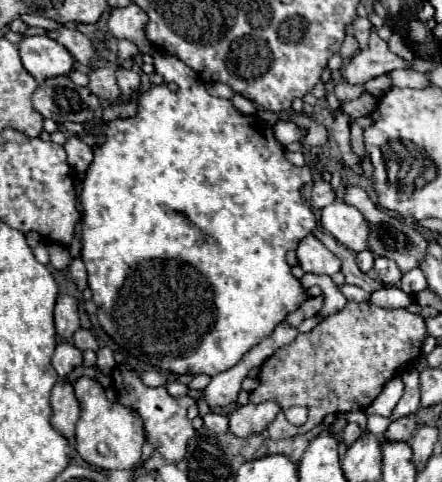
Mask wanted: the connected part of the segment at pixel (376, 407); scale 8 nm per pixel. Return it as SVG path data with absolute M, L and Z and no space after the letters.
M394 377L390 379L382 393L372 401L370 407L366 407L366 415L382 415L382 417L388 417L392 413L392 409L396 407L396 403L400 401L402 397L402 391L404 391L404 383L402 383L402 377Z

